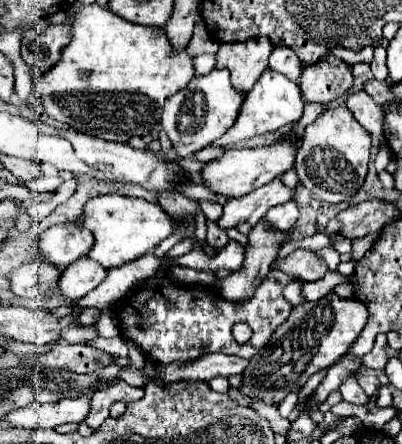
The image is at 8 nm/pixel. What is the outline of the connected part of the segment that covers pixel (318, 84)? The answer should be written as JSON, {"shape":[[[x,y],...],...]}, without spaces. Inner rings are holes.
{"shape":[[[328,56],[316,66],[306,66],[300,76],[300,92],[306,98],[306,102],[312,104],[330,104],[352,86],[352,70],[350,66],[336,58]]]}

